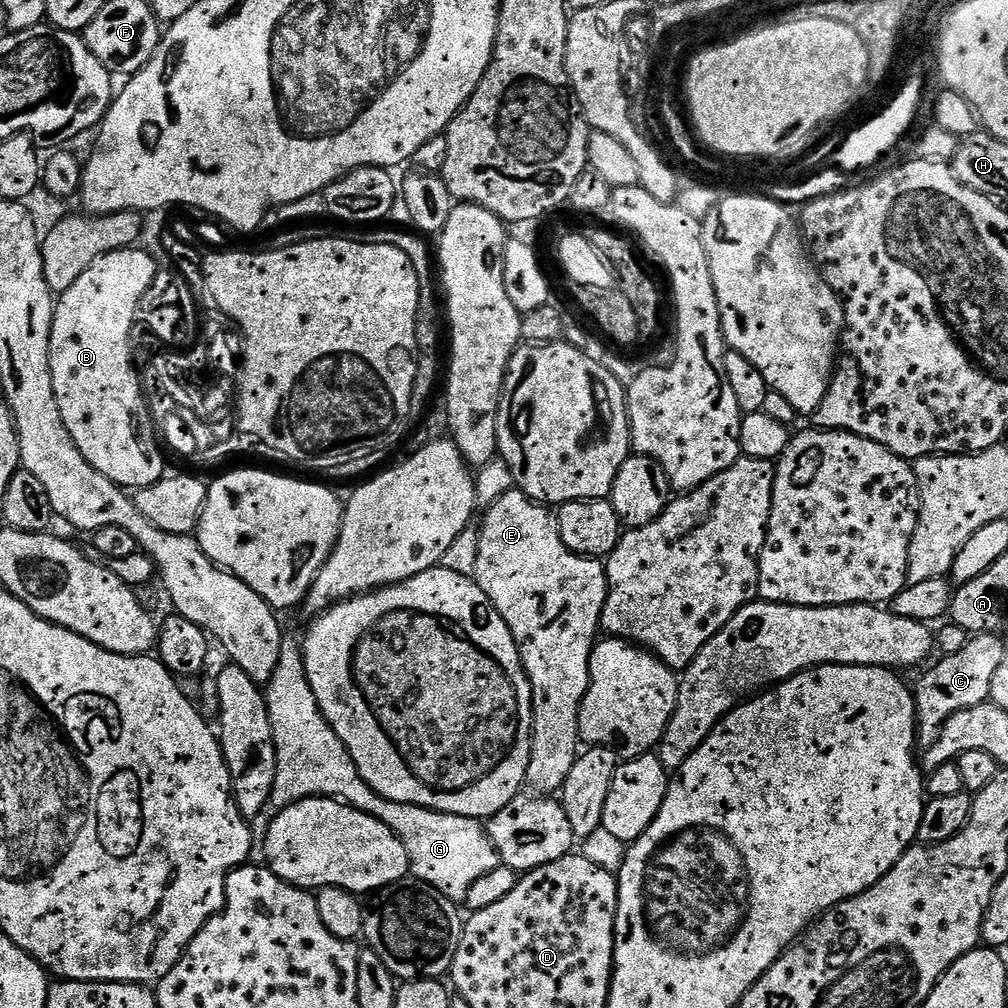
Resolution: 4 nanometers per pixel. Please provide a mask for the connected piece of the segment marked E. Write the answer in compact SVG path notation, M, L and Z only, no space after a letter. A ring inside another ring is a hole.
M522 491L502 494L483 515L484 525L478 528L480 541L474 579L498 614L502 614L520 651L532 691L532 749L526 784L533 793L556 794L563 789L582 748L580 707L590 686L590 658L598 643L600 619L608 597L608 570L603 559L573 554L562 542L555 515Z

